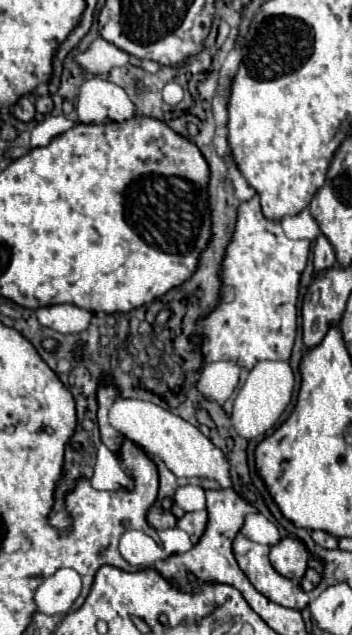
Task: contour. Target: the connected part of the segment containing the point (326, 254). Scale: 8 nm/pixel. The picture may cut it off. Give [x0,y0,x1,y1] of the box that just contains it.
[314,236,336,274]

